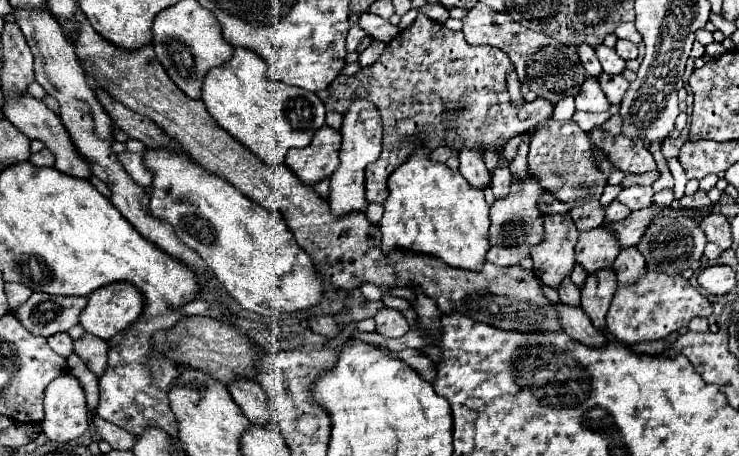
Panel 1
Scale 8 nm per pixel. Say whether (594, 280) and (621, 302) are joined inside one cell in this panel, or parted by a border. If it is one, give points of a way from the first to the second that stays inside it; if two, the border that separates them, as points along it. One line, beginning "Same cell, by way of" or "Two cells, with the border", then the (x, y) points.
Two cells, with the border (606, 330), (605, 318), (608, 309), (610, 308), (612, 297), (614, 296), (614, 293), (616, 292), (616, 289), (619, 287), (619, 285)

